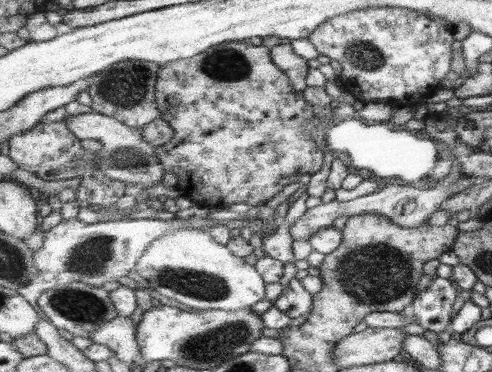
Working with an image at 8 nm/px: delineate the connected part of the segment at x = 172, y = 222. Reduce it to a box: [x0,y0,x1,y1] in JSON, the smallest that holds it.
[17,217,210,306]

